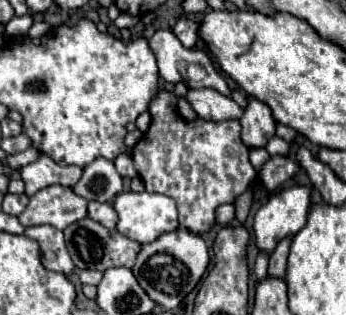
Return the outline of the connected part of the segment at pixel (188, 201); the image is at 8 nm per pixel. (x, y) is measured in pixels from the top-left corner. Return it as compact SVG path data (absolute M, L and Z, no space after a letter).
M161 90L153 98L153 102L149 104L149 112L153 116L151 126L145 132L145 136L135 144L131 158L135 162L135 170L137 170L139 178L143 180L147 192L159 192L159 194L171 196L177 202L179 226L183 226L195 234L205 234L215 224L217 206L235 202L235 198L247 190L251 180L257 178L257 174L249 162L249 150L245 148L245 144L239 138L241 126L237 120L213 122L213 120L197 118L193 122L185 122L175 112L175 106L177 106L177 96L167 90Z

